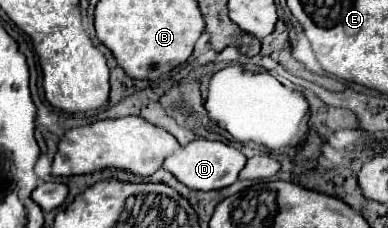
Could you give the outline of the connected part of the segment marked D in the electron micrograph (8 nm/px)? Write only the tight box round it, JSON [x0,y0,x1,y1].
[163,138,247,192]

